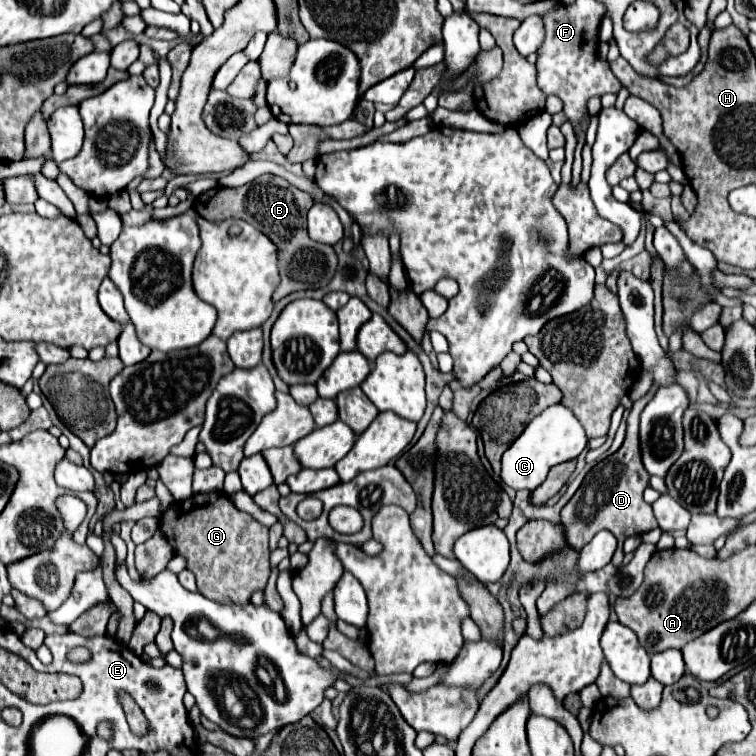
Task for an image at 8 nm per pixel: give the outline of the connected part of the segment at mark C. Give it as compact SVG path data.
M561 402L553 404L551 408L545 408L543 414L539 414L535 420L531 420L523 434L511 444L507 454L503 454L501 478L507 486L515 490L535 490L547 478L553 466L577 458L587 446L587 442L587 434L579 418L575 418L573 410L563 406Z

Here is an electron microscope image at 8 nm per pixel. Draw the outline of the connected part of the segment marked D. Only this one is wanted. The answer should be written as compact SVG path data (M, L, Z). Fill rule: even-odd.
M649 390L641 400L633 402L631 414L627 418L627 436L623 446L601 460L583 480L575 496L565 504L561 510L561 526L565 532L565 540L569 548L579 552L599 530L609 530L617 538L617 548L612 557L611 563L614 566L621 566L621 548L627 536L631 534L643 534L653 528L657 528L653 508L643 500L643 490L649 486L649 474L641 462L641 452L639 452L639 414L643 406L649 402L649 398L655 394L655 390Z

